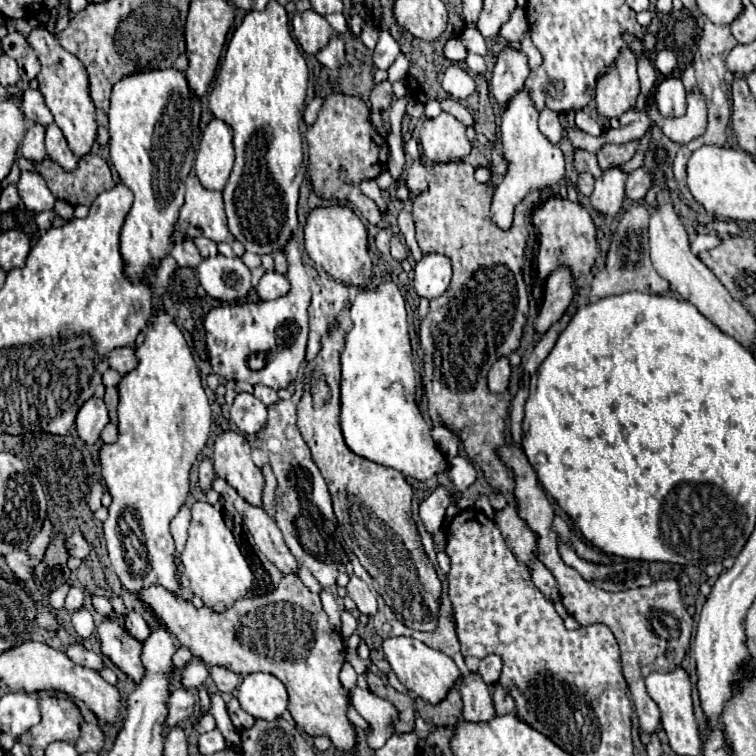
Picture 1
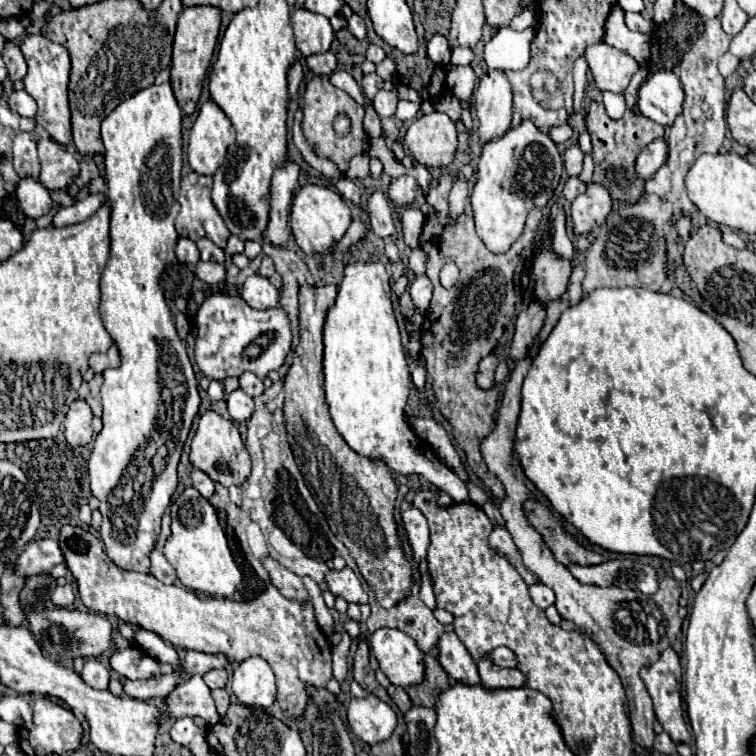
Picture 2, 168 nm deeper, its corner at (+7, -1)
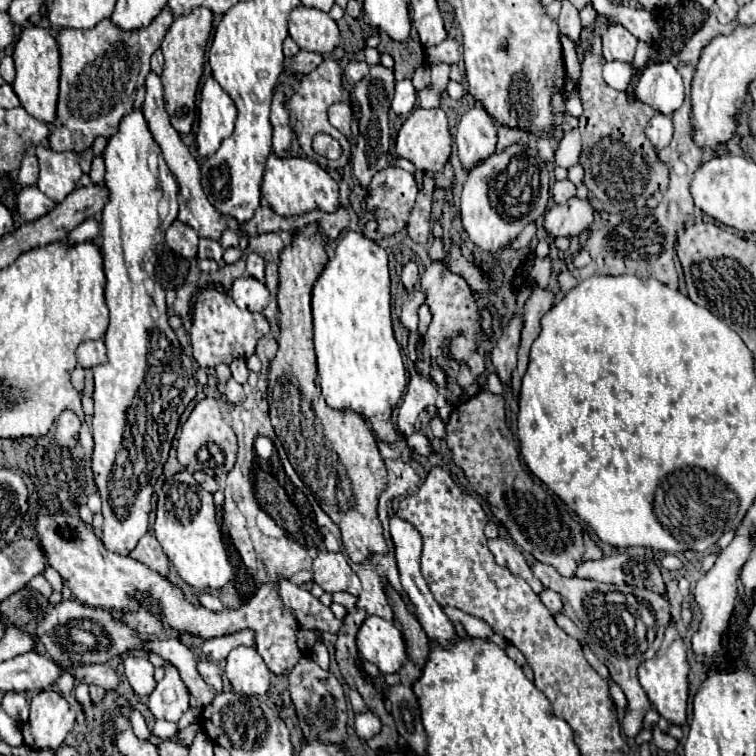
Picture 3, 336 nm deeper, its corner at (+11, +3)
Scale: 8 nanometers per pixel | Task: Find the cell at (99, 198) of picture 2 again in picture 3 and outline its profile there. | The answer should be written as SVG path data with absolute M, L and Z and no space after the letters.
M100 155L99 157L95 156L93 158L91 170L89 173L92 182L95 184L103 184L104 174L105 174L105 164L103 155Z

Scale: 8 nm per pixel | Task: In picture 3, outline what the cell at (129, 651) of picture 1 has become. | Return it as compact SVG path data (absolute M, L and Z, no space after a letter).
M129 655L123 661L125 667L125 677L129 679L133 691L137 695L149 695L155 689L155 679L153 679L153 665L145 655Z

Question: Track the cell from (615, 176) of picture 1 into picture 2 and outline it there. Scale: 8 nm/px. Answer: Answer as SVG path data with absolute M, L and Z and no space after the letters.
M591 183L587 185L585 195L579 195L571 203L571 223L573 223L573 233L585 235L593 231L595 227L603 225L607 215L611 213L611 195L607 193L605 187Z

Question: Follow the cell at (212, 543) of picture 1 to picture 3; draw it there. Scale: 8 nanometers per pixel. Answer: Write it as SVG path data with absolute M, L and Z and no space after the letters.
M189 471L177 473L175 477L167 479L163 487L165 497L157 501L157 519L153 525L163 553L169 557L179 577L187 585L199 591L225 587L233 575L233 569L229 565L227 551L221 541L221 529L215 519L213 495L203 491Z

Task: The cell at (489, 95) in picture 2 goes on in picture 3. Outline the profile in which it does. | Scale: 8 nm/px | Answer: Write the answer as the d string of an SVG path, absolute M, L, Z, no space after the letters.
M475 103L475 107L461 117L455 133L455 143L459 149L459 159L467 169L495 151L497 125L481 103Z

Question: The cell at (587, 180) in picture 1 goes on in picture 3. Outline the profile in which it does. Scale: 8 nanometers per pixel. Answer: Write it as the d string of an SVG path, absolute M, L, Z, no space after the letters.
M569 179L557 181L557 183L553 185L551 195L553 195L553 201L555 201L555 203L565 203L569 197L575 195L575 185L573 185Z

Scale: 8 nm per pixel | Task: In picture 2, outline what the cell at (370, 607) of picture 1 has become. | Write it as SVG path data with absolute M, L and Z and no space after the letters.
M343 567L341 571L327 571L325 583L335 597L343 597L347 603L367 603L367 593L363 591L361 581L351 571L351 567Z

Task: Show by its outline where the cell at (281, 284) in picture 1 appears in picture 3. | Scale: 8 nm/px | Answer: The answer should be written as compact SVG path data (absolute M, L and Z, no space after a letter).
M243 275L235 279L229 295L237 303L237 307L249 309L249 311L263 311L271 301L269 289L251 275Z

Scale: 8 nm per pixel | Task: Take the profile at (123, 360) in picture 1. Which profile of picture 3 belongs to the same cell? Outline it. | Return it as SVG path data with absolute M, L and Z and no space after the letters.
M99 339L99 341L85 341L85 343L79 345L79 349L77 349L77 363L83 369L91 369L91 367L97 367L97 365L103 365L105 361L107 361L107 355L105 355L103 339Z

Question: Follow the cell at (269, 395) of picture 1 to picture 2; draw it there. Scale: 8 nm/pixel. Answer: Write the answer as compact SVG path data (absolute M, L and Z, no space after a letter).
M243 373L243 375L239 377L239 387L241 387L247 395L251 395L251 397L259 397L259 395L263 393L263 383L261 383L261 379L259 379L257 375L253 375L253 373Z

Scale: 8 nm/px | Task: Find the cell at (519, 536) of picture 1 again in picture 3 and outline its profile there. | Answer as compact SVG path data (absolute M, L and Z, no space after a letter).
M499 535L499 537L495 537L495 539L489 539L487 545L489 545L489 551L493 553L493 557L495 557L495 561L497 561L499 565L505 565L513 575L525 579L535 593L541 593L541 591L543 591L541 581L533 577L533 573L531 573L527 561L525 561L525 557L523 557L523 553L521 553L507 537L501 537L501 535Z

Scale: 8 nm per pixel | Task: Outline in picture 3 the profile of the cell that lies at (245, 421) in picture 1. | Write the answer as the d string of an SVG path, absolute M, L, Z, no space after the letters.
M233 379L227 381L227 385L225 385L225 399L231 405L241 405L245 401L243 389L241 389L241 385L237 381L233 381Z

